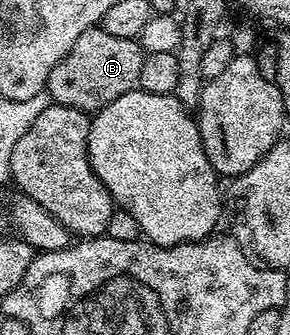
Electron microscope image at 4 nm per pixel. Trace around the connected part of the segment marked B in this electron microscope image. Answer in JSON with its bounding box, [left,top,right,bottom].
[45,27,144,115]

